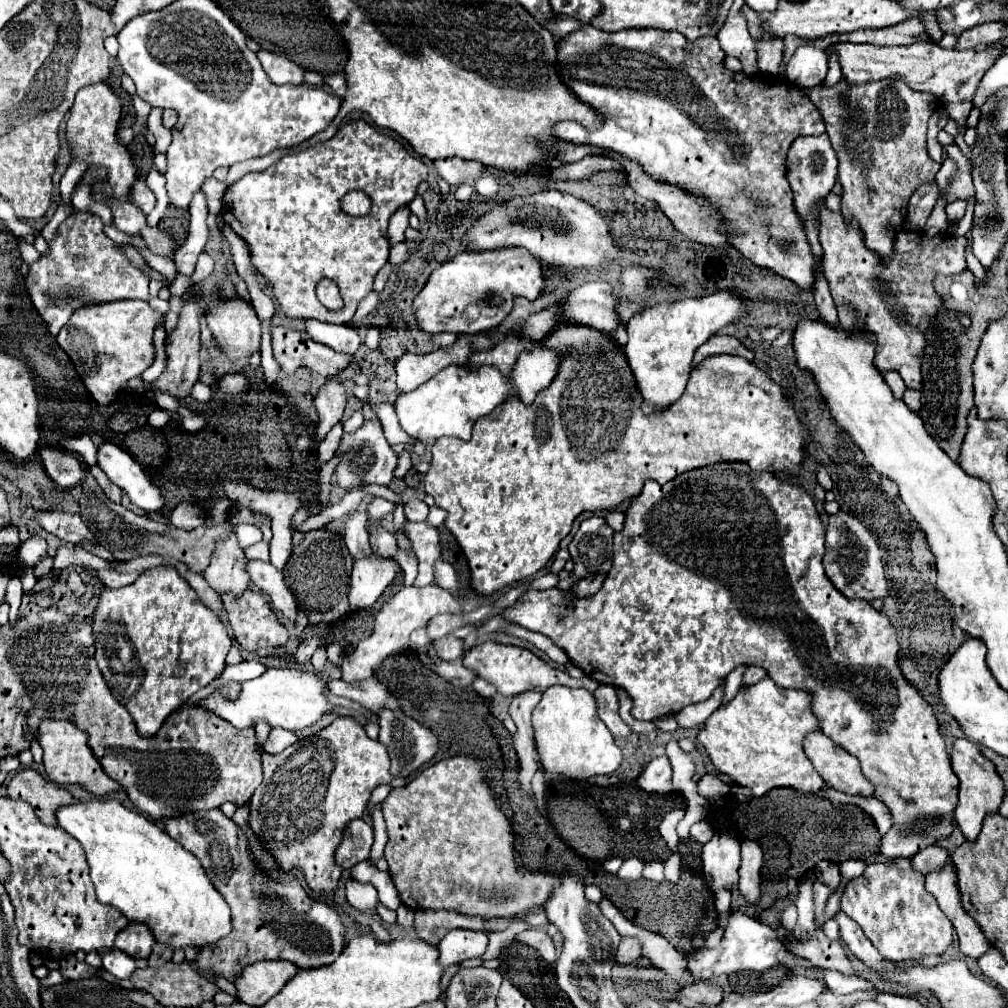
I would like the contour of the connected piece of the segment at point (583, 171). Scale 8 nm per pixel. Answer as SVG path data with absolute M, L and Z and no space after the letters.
M587 155L581 161L567 165L567 177L569 179L585 179L587 175L591 175L597 169L617 169L617 163L613 163L611 159L605 159L605 157Z

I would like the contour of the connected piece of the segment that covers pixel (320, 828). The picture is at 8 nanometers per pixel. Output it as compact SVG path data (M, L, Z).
M337 717L323 731L299 739L277 755L263 753L263 781L249 803L249 827L269 851L279 871L299 869L307 885L325 895L334 890L343 873L335 861L335 845L353 819L367 811L371 793L381 783L402 787L406 779L389 773L389 755L383 743L367 737L351 717Z

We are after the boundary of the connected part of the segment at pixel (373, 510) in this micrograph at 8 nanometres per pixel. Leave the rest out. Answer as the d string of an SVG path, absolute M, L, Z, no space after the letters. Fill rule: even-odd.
M375 497L369 503L369 515L375 517L375 519L383 519L383 515L393 513L393 509L395 509L395 503L387 501L387 499L381 499L381 497Z

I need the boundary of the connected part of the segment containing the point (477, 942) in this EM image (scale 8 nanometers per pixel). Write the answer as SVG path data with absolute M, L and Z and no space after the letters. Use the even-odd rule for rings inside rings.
M453 929L449 935L441 939L439 947L439 959L441 967L449 967L453 963L471 959L471 957L481 957L487 949L487 935L479 931L467 931L467 929Z

